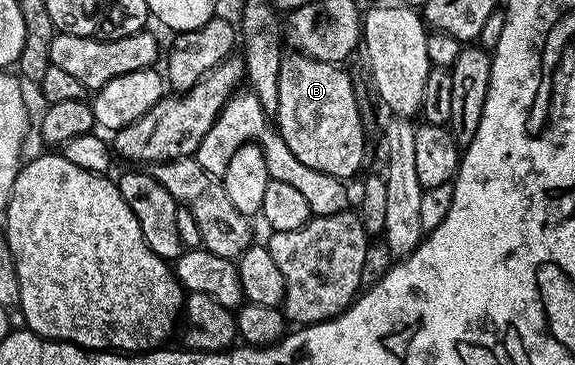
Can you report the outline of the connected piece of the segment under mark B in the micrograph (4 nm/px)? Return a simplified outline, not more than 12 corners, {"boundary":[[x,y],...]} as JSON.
{"boundary":[[286,54],[275,127],[303,165],[349,181],[365,159],[353,79]]}

